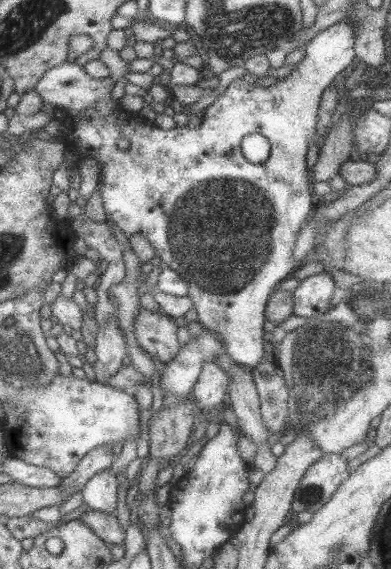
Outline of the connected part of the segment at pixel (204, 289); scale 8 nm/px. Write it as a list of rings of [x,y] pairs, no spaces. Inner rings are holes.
[[[340,19],[338,22],[319,30],[304,46],[304,57],[297,64],[292,66],[292,71],[282,79],[276,79],[269,87],[258,87],[255,84],[248,84],[244,79],[238,78],[231,81],[225,86],[224,92],[216,97],[213,102],[205,108],[201,118],[200,126],[196,128],[174,127],[163,130],[149,122],[146,118],[138,113],[126,111],[126,123],[122,127],[115,127],[116,120],[121,119],[118,116],[120,111],[124,110],[117,104],[112,105],[110,100],[110,90],[112,81],[110,78],[92,79],[88,77],[82,66],[75,62],[75,59],[67,58],[58,66],[53,66],[50,70],[36,82],[34,90],[39,93],[43,102],[52,104],[57,108],[64,108],[70,115],[66,115],[63,121],[63,131],[60,139],[69,147],[70,152],[76,155],[78,159],[88,156],[94,159],[99,170],[100,180],[97,182],[96,189],[100,192],[101,202],[105,210],[106,216],[116,224],[126,237],[139,232],[153,248],[153,252],[158,254],[162,265],[174,270],[180,278],[188,285],[187,298],[190,298],[192,306],[196,309],[198,321],[206,331],[214,333],[218,337],[218,341],[224,346],[224,352],[227,356],[239,366],[245,366],[252,370],[260,362],[263,357],[262,335],[264,334],[264,312],[266,302],[270,298],[270,294],[277,290],[277,286],[294,272],[294,259],[291,250],[293,250],[298,238],[298,233],[304,224],[310,219],[312,211],[316,205],[316,198],[312,191],[312,183],[308,178],[306,171],[306,149],[310,146],[310,141],[316,136],[316,112],[318,112],[318,101],[320,95],[326,86],[328,87],[334,77],[342,72],[346,67],[350,67],[354,60],[355,52],[353,49],[355,41],[355,26],[348,19]],[[88,108],[96,108],[96,115],[85,113]],[[258,133],[268,139],[270,143],[269,155],[266,161],[260,164],[252,164],[248,162],[242,154],[239,144],[242,137],[246,134]]]

